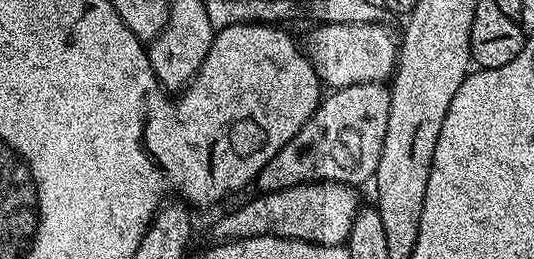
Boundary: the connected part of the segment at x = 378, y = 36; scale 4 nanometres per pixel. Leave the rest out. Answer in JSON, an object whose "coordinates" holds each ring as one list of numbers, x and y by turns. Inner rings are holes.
{"coordinates":[[376,22,315,24,306,37,306,45,304,41,304,52,319,82,323,86,330,85,326,87,331,90,373,81,389,82,398,63,400,41,388,26]]}

